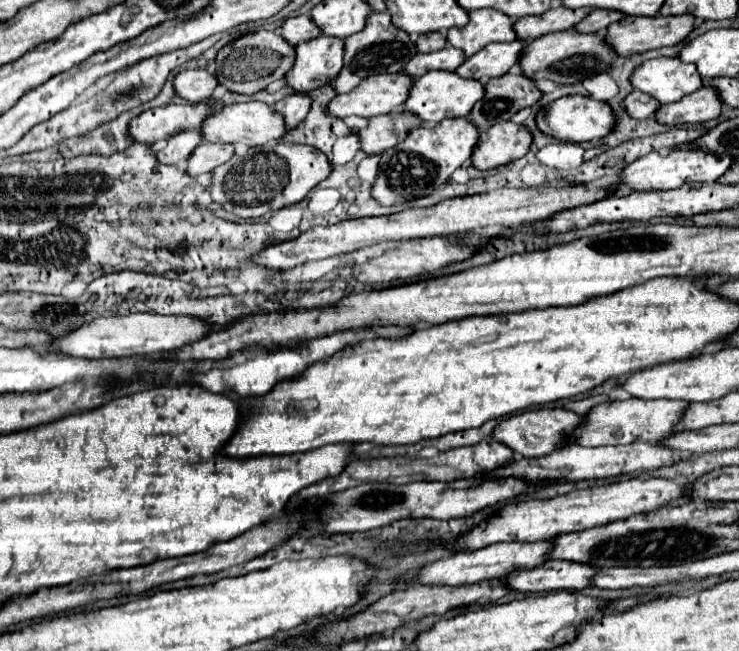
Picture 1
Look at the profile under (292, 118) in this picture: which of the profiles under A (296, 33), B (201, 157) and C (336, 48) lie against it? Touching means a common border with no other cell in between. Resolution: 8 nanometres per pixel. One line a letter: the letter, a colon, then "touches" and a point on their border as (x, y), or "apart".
A: apart
B: apart
C: touches (300, 93)

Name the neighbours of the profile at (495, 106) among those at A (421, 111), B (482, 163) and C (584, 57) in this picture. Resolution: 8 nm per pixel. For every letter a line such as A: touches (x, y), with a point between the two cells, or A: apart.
A: touches (477, 101)
B: touches (494, 124)
C: touches (524, 74)

